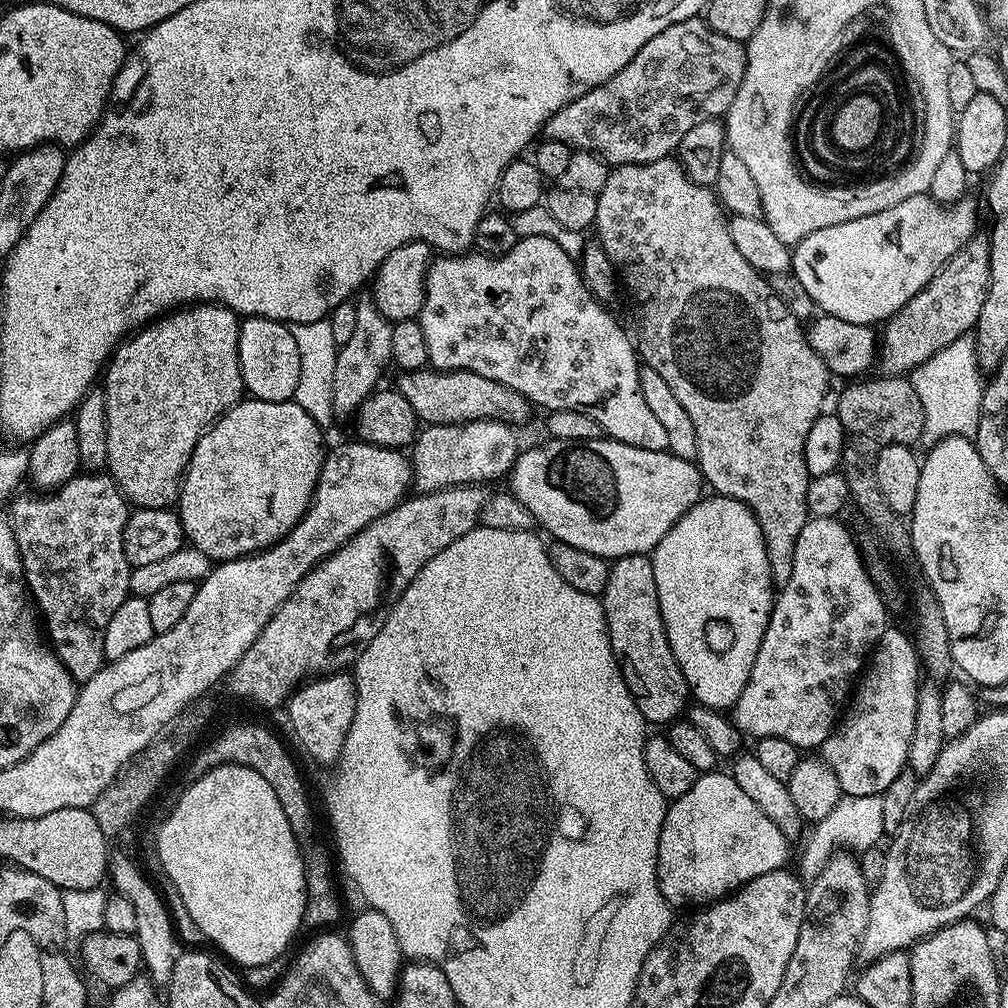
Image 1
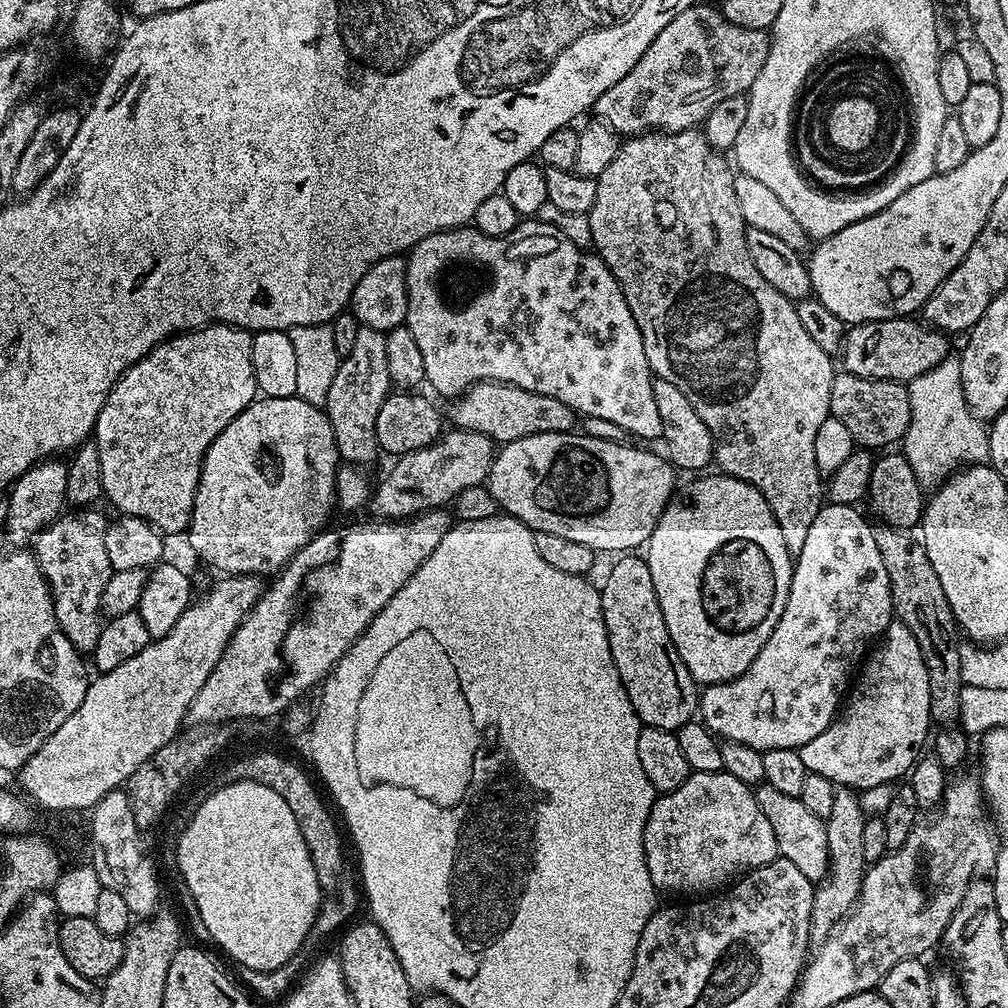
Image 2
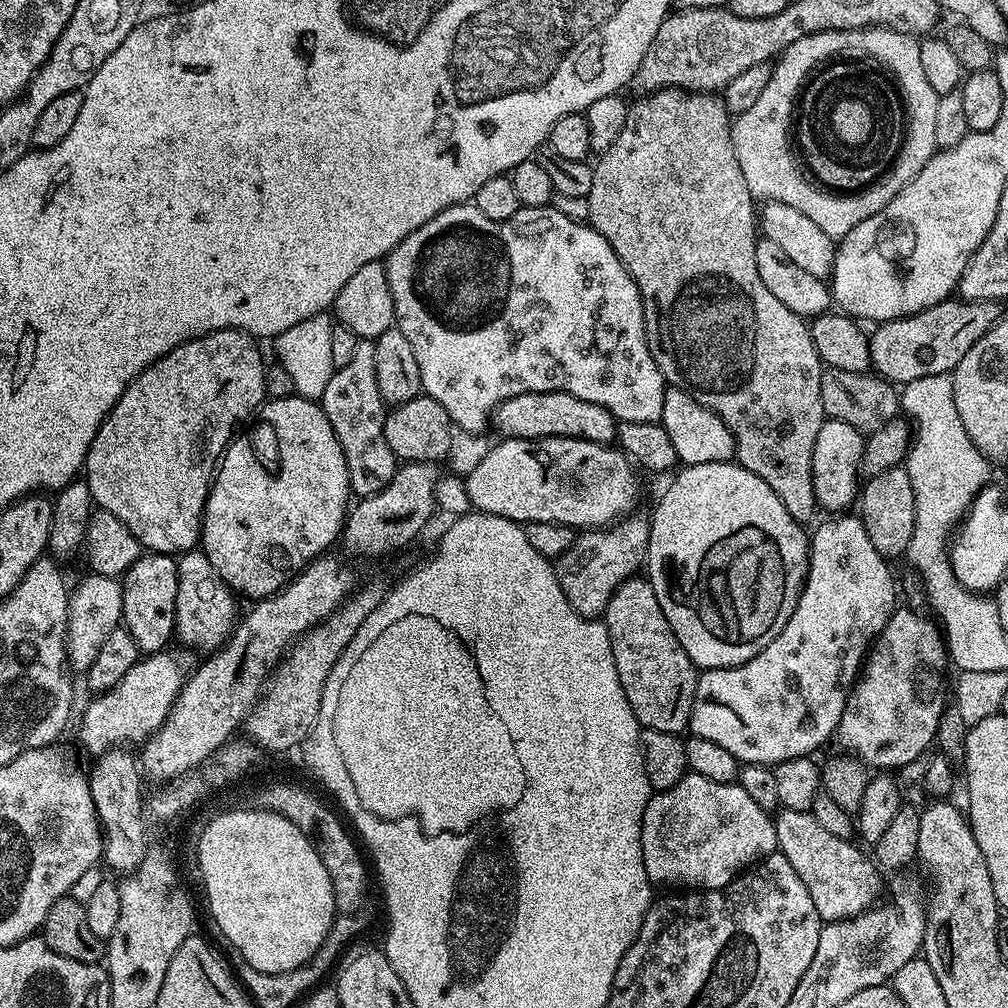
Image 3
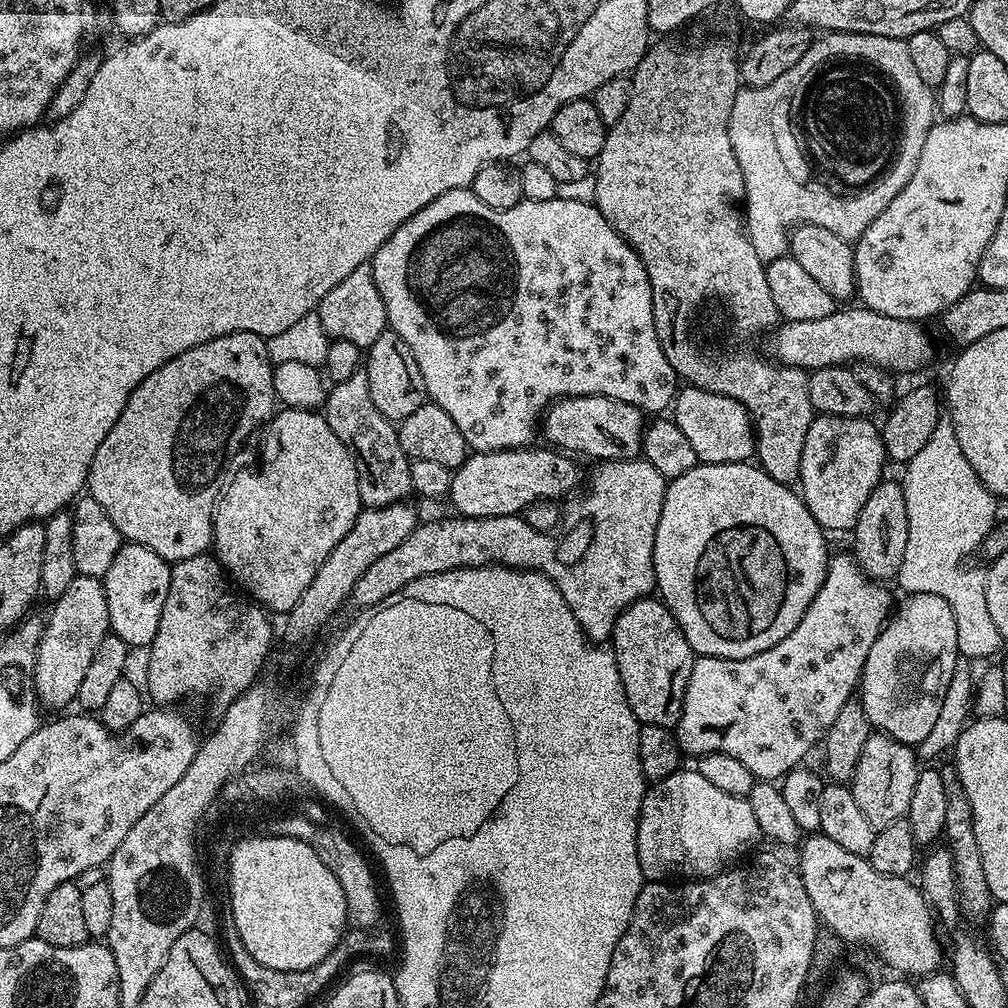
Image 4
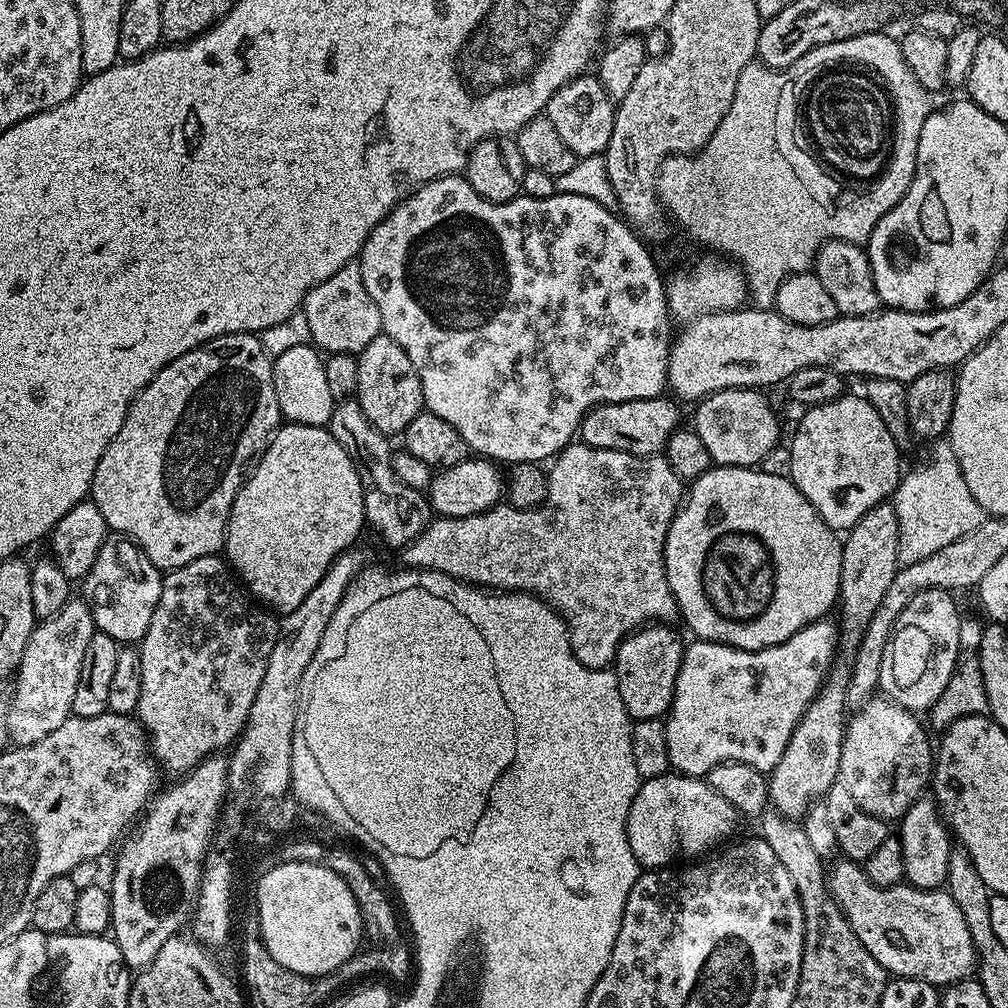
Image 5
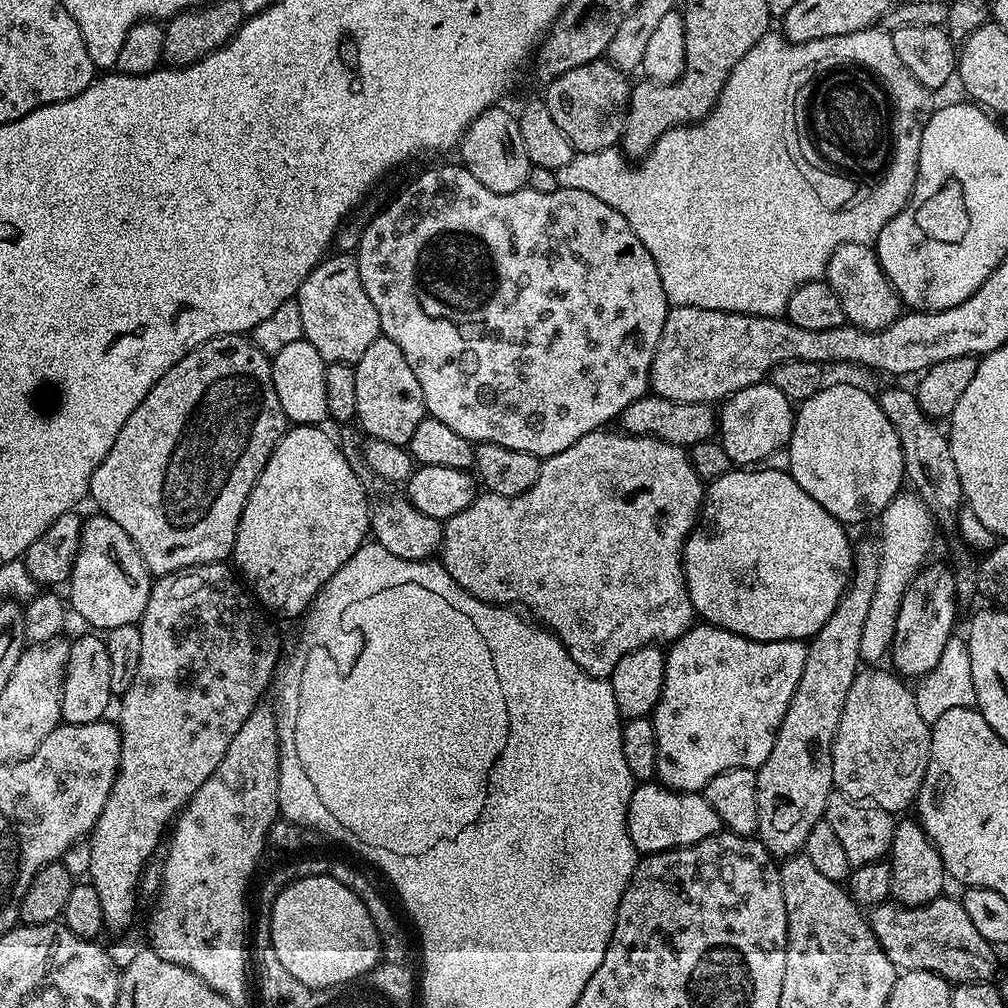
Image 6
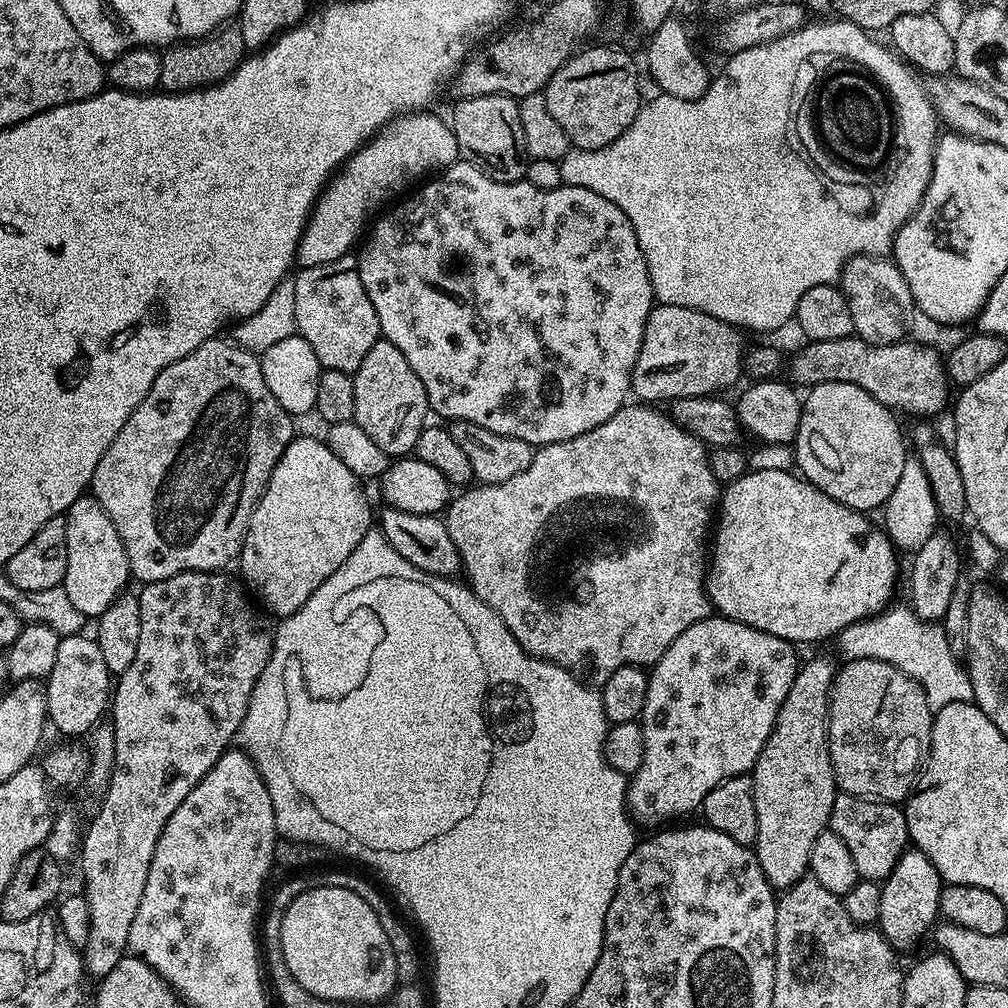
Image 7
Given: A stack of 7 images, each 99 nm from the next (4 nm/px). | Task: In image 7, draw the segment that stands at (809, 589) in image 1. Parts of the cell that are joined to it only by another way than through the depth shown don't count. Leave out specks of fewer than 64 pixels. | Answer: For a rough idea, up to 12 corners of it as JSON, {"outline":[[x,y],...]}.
{"outline":[[719,614],[651,665],[628,810],[751,773],[798,659]]}

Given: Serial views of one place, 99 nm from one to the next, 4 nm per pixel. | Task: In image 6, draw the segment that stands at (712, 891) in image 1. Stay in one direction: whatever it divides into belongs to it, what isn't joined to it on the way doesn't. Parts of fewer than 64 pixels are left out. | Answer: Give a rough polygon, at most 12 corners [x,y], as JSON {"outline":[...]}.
{"outline":[[640,782],[628,803],[637,853],[685,848],[721,831],[698,792]]}

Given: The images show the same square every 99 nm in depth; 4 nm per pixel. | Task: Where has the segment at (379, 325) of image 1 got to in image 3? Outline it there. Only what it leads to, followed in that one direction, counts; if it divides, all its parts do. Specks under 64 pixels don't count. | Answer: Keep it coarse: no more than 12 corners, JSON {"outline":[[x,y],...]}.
{"outline":[[360,340],[318,401],[357,497],[398,461],[386,443],[375,343]]}

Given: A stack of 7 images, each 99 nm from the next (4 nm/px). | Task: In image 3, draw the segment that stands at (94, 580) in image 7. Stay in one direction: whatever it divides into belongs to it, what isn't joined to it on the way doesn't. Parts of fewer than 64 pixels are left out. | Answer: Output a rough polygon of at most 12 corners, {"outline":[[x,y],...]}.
{"outline":[[145,551],[122,577],[122,624],[141,653],[176,629],[178,570]]}

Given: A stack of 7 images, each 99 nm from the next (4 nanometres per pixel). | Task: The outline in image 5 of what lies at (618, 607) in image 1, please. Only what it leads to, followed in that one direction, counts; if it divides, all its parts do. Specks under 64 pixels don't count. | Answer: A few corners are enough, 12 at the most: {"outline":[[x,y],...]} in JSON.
{"outline":[[652,622],[618,646],[632,721],[667,717],[685,641]]}

